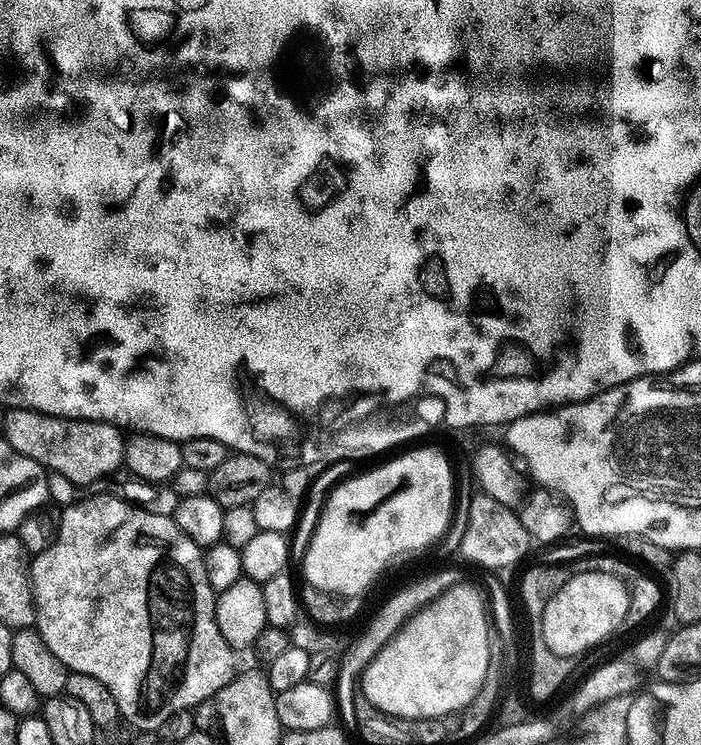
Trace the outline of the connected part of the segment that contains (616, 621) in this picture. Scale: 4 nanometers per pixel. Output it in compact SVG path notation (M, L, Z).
M608 573L572 574L545 606L538 623L546 646L558 652L579 652L582 656L589 648L600 644L616 627L624 624L627 614L629 587L619 575Z

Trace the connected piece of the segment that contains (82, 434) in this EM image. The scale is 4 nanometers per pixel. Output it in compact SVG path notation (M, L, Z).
M8 408L5 413L2 439L14 446L18 454L34 458L34 462L38 462L48 472L63 474L65 478L70 478L70 482L87 486L90 482L116 474L111 472L121 471L126 436L115 424L101 420L71 420L33 408Z

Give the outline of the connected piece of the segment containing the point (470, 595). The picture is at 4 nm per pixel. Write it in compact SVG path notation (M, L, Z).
M459 582L409 617L400 631L369 662L362 675L363 699L386 716L402 718L423 718L432 716L432 712L461 711L464 700L476 692L476 684L480 684L480 676L484 676L484 660L488 660L490 643L490 638L484 635L484 628L489 624L490 616L486 608L484 612L484 600L479 590L472 584Z

